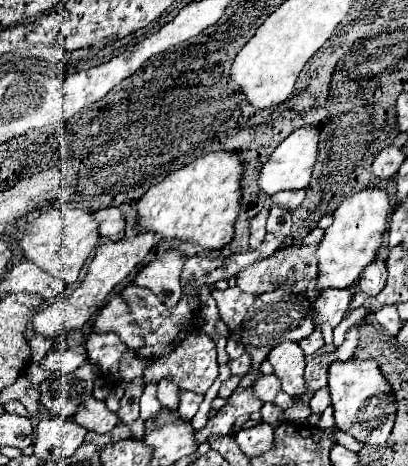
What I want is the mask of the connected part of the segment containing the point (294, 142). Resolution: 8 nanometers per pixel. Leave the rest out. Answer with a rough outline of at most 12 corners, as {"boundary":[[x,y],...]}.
{"boundary":[[301,126],[265,162],[265,194],[307,188],[319,128]]}

